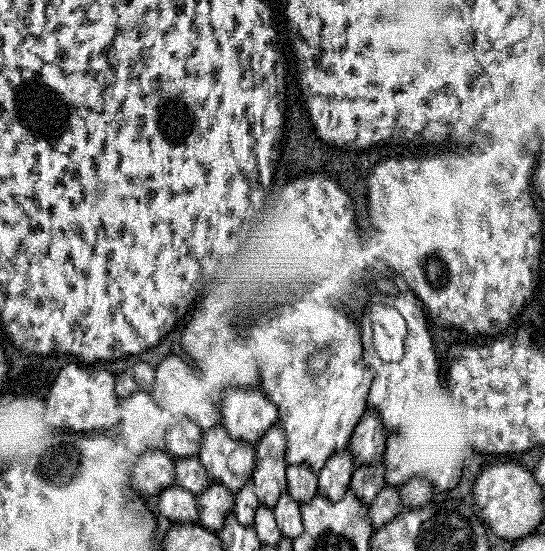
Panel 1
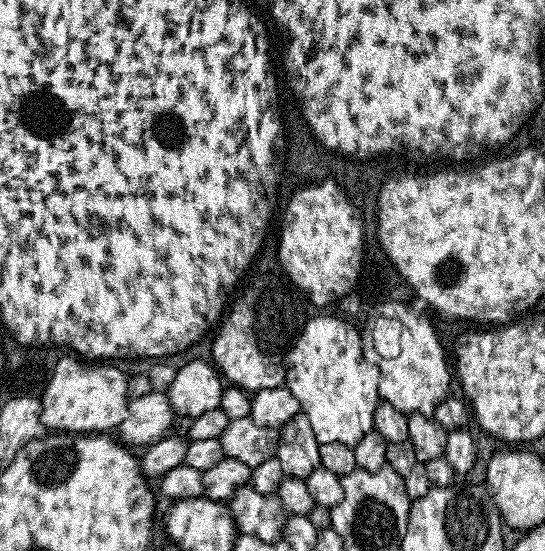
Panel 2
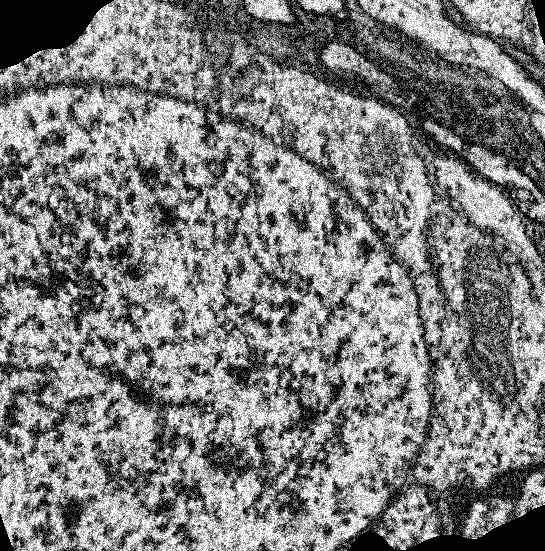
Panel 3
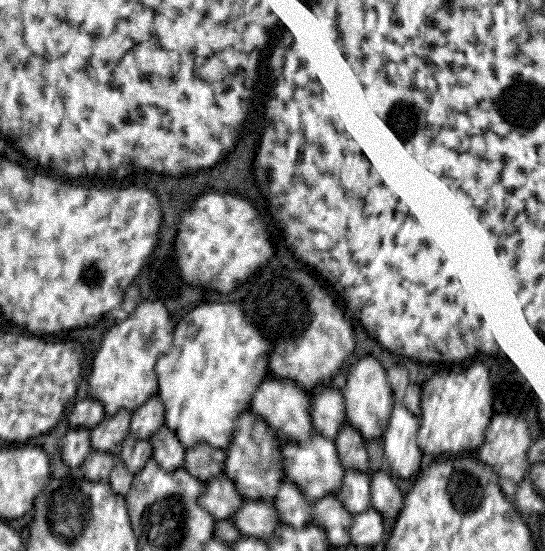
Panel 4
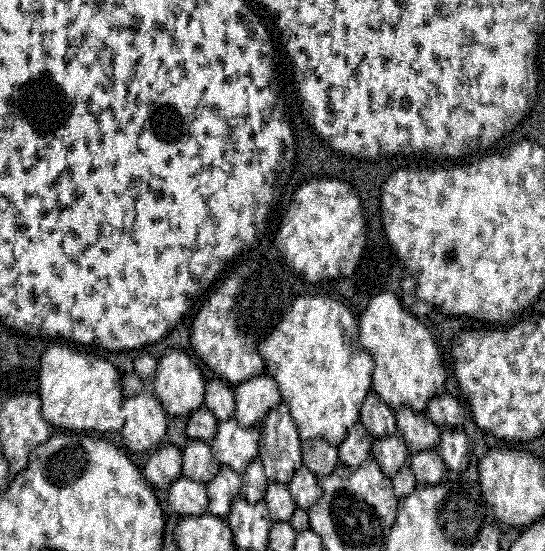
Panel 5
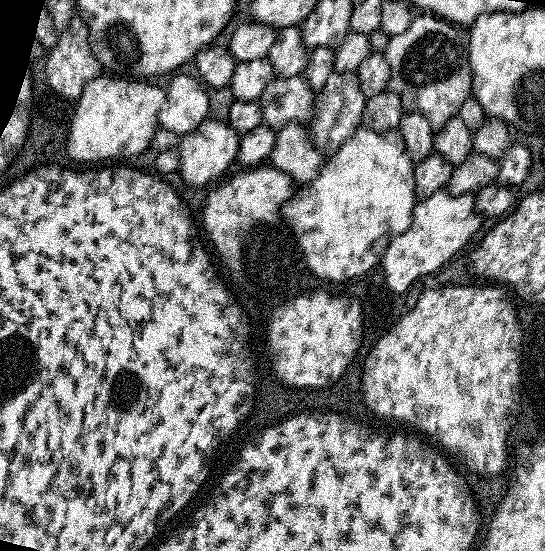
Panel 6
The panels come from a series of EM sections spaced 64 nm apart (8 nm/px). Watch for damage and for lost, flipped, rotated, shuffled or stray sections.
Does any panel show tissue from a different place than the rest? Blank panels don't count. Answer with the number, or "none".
3

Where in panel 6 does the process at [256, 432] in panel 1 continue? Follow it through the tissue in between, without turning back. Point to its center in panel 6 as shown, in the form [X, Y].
[292, 153]

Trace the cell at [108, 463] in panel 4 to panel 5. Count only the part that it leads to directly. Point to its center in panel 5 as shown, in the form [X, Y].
[427, 468]

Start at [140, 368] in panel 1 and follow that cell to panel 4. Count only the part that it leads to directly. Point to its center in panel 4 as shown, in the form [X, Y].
[397, 379]

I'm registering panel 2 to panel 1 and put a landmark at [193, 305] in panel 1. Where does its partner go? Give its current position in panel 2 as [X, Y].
[220, 318]

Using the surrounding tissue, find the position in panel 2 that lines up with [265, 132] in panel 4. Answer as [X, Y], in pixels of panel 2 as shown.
[277, 108]

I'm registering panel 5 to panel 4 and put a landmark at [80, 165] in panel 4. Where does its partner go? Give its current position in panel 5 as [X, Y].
[452, 147]

